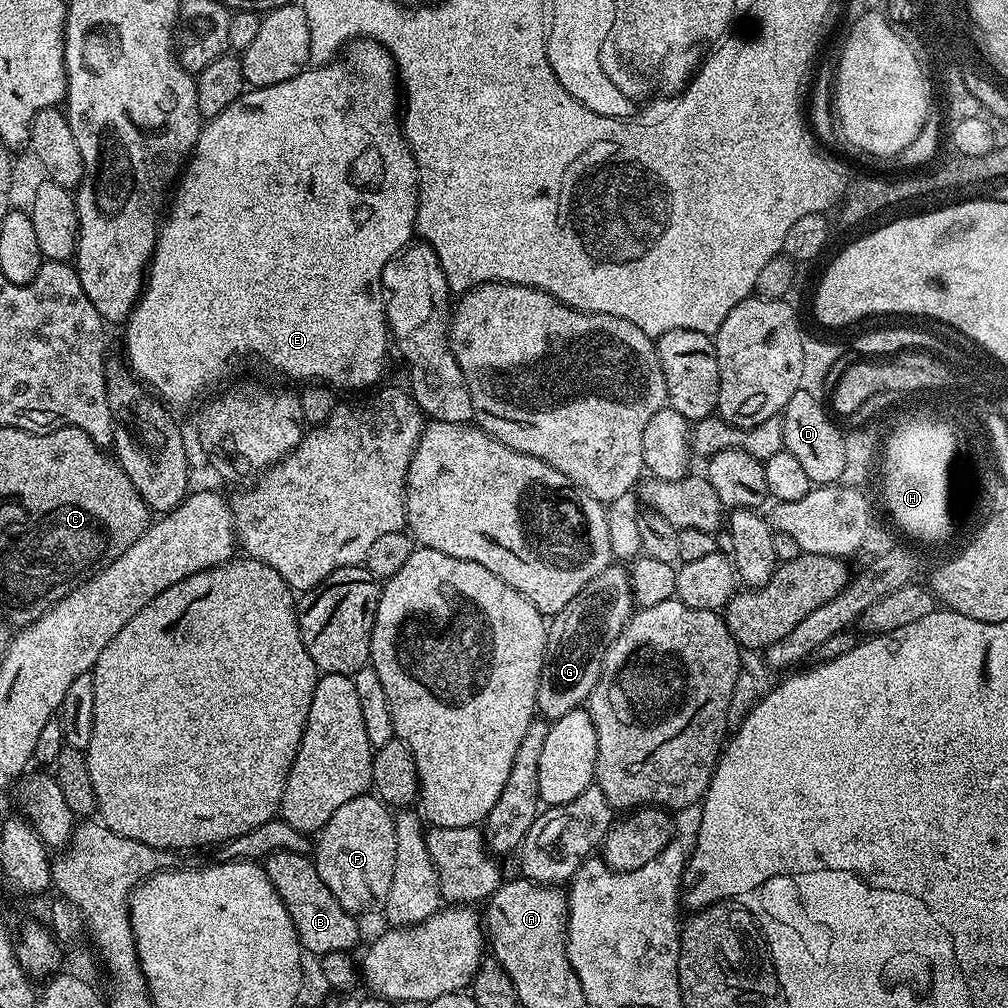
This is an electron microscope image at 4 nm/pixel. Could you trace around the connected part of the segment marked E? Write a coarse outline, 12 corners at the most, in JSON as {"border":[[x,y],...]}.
{"border":[[373,40],[201,127],[122,328],[372,390],[420,186]]}

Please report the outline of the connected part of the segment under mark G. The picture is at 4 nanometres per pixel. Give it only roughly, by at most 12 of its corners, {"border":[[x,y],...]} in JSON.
{"border":[[609,566],[584,608],[547,625],[536,695],[545,721],[587,701],[632,617],[629,573]]}

